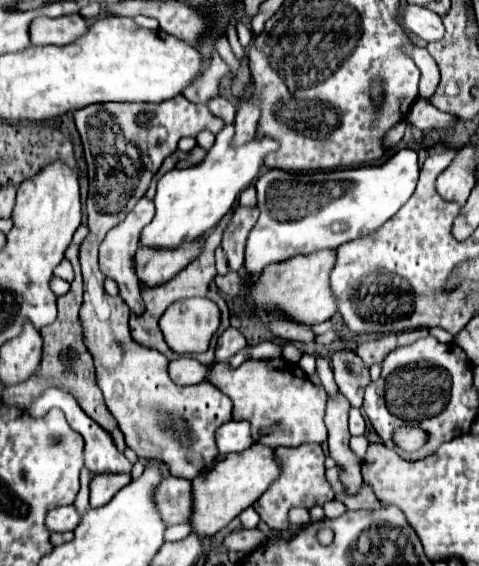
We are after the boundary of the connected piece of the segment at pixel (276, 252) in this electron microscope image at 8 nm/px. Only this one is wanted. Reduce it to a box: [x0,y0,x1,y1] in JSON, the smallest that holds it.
[245,149,417,275]

